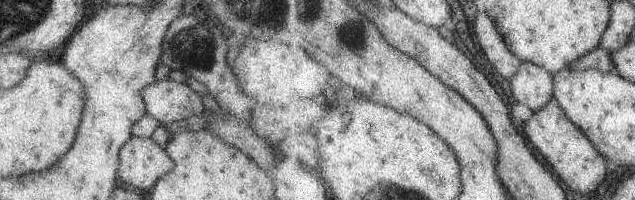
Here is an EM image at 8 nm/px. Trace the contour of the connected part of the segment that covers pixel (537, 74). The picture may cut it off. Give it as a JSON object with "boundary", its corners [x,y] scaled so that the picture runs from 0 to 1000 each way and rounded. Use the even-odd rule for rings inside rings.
{"boundary":[[[825,305],[803,410],[811,490],[841,560],[863,530],[874,485],[874,365],[841,310]]]}

